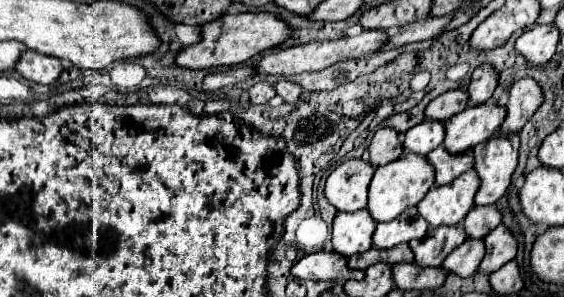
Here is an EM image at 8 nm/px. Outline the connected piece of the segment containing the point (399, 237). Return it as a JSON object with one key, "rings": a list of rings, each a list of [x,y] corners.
{"rings":[[[409,207],[403,215],[387,223],[377,223],[373,245],[379,249],[389,249],[399,243],[409,243],[411,239],[423,239],[429,229],[429,223],[419,215],[417,207]]]}

